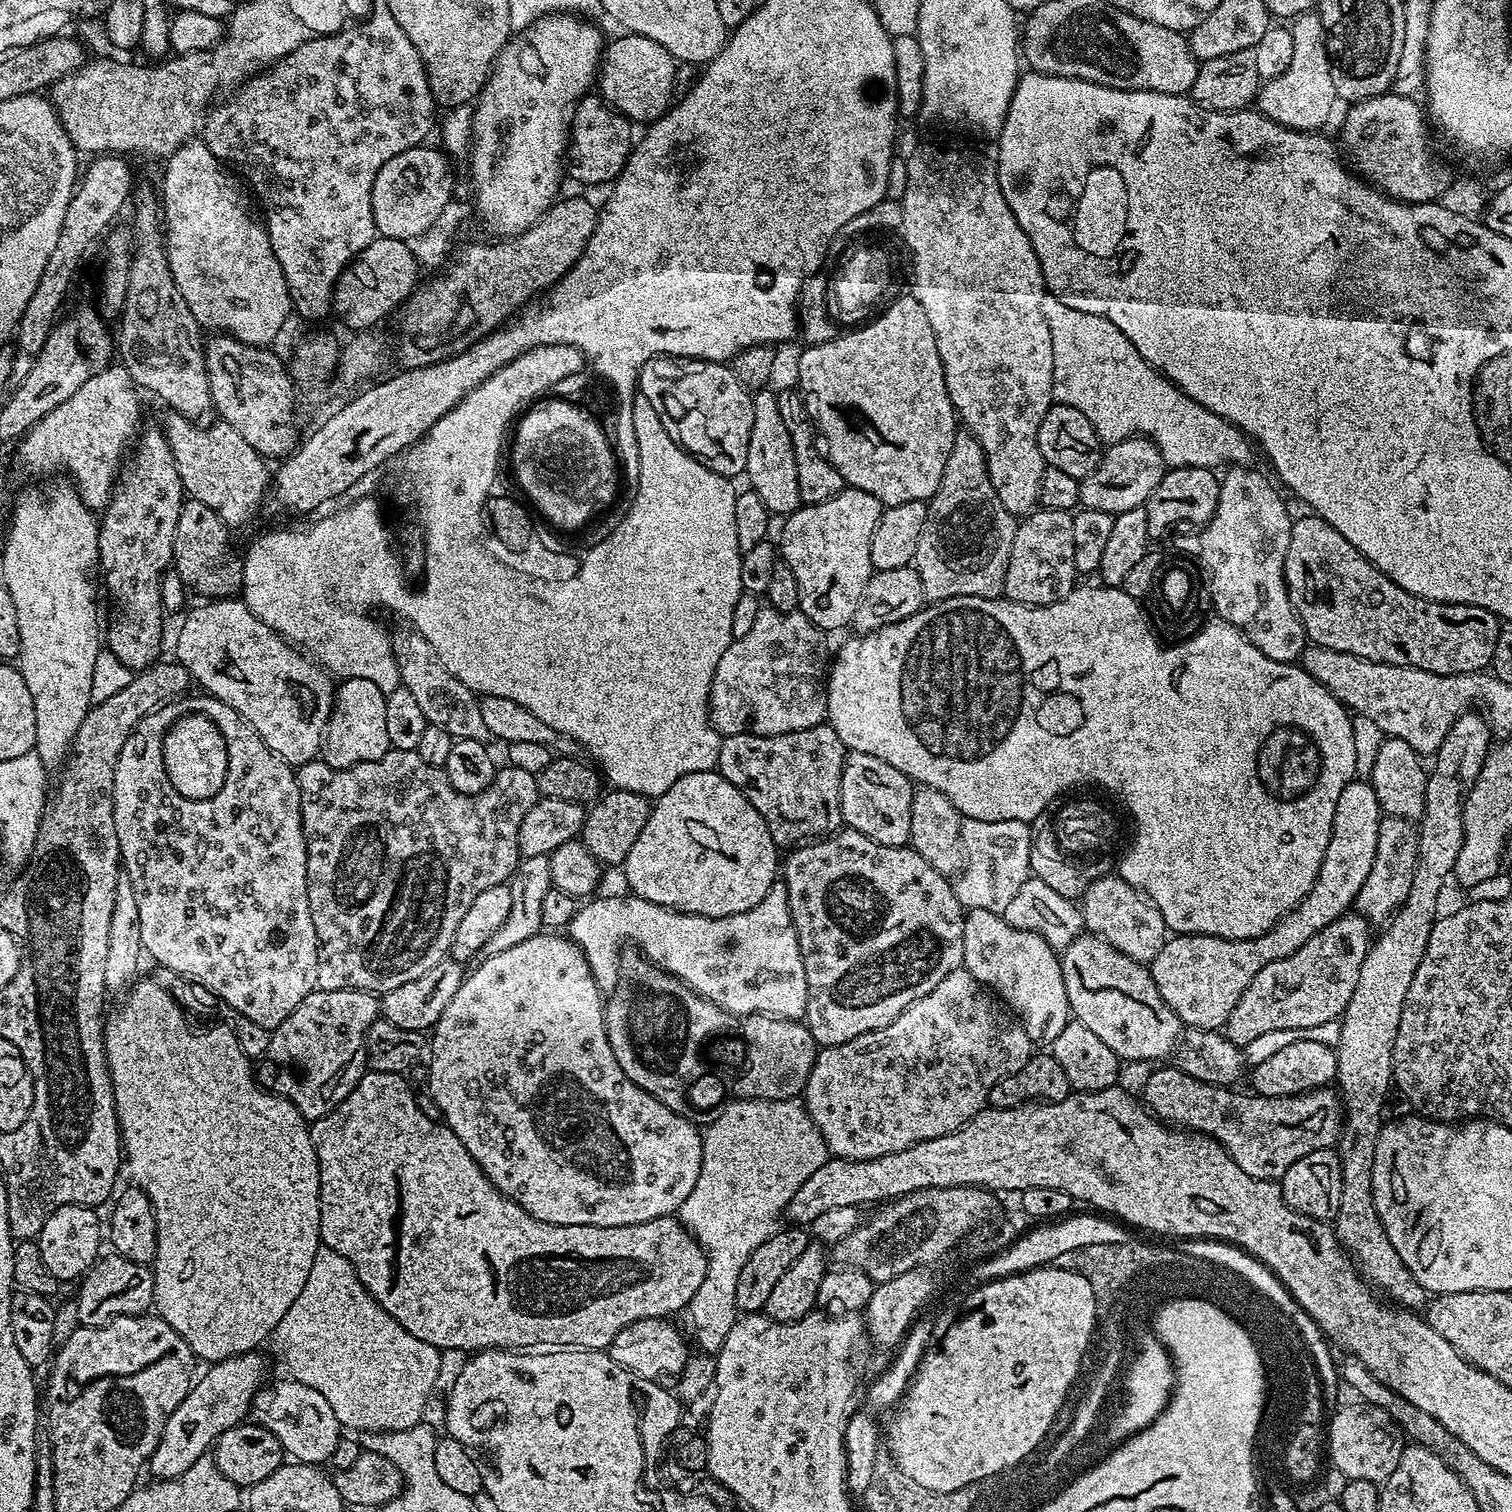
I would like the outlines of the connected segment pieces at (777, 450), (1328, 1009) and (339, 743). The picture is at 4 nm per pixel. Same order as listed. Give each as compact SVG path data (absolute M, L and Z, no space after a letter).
M760 390L752 397L754 406L754 426L750 430L750 451L746 454L747 487L762 498L769 513L786 518L801 507L798 494L798 470L794 467L794 446L790 442L790 433L782 423L778 411L778 398L772 390Z
M1349 910L1339 916L1330 926L1326 926L1306 946L1298 946L1294 954L1286 958L1278 958L1278 962L1270 962L1270 966L1262 966L1258 974L1254 974L1254 982L1246 986L1242 998L1234 1006L1226 1025L1228 1040L1237 1046L1252 1044L1271 1032L1284 1032L1289 1028L1296 1034L1299 1028L1320 1028L1323 1024L1339 1021L1344 1015L1346 1006L1350 1002L1350 994L1354 994L1354 986L1358 986L1358 970L1362 970L1362 962L1366 958L1370 947L1368 936L1369 921L1359 912Z
M344 678L336 688L336 701L324 731L322 759L331 768L349 768L382 758L390 747L386 734L386 693L366 678Z

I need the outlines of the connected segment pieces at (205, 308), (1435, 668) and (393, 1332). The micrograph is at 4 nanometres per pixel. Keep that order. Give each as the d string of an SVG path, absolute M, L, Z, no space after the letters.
M196 138L167 157L165 164L168 165L164 168L162 224L166 229L168 265L182 298L186 298L186 306L190 306L190 314L194 314L201 329L216 328L212 330L230 335L243 344L271 345L293 311L292 296L282 266L278 266L278 258L274 258L267 227L257 217L257 221L252 217L244 201L245 189L241 181L229 171L224 161Z
M1300 528L1300 532L1296 532L1296 540L1290 538L1284 559L1284 583L1288 586L1288 597L1304 624L1307 639L1315 647L1342 650L1374 662L1410 666L1443 676L1483 672L1491 665L1502 627L1500 617L1482 606L1418 598L1402 590L1402 586L1381 572L1372 572L1372 600L1368 600L1368 568L1364 568L1366 558L1352 560L1352 549L1355 547L1350 546L1346 538L1340 540L1340 548L1336 548L1336 552L1332 552L1332 544L1336 544L1336 536L1332 536L1332 532L1320 532L1320 536L1312 540L1312 528Z
M321 1247L318 1254L314 1254L314 1266L310 1266L310 1278L306 1278L306 1286L302 1286L302 1294L298 1294L298 1298L294 1302L294 1306L290 1306L290 1310L286 1310L286 1314L282 1318L282 1322L278 1322L274 1333L274 1341L280 1350L281 1356L284 1358L284 1364L288 1367L287 1375L293 1380L304 1383L306 1386L313 1387L330 1402L331 1409L337 1422L345 1429L356 1428L357 1433L368 1431L402 1431L408 1427L413 1427L425 1419L424 1411L428 1408L428 1399L432 1396L432 1391L436 1388L436 1383L440 1380L440 1356L441 1349L430 1346L430 1342L422 1342L422 1338L414 1338L414 1334L410 1334L410 1330L406 1330L397 1322L390 1314L386 1314L386 1310L382 1310L382 1306L372 1295L364 1289L364 1286L358 1274L354 1270L354 1266L346 1258L342 1258L342 1254L338 1254L334 1250Z

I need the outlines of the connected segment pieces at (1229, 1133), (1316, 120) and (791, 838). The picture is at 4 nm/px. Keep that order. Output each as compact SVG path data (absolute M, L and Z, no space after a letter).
M1168 1066L1149 1074L1142 1100L1157 1120L1211 1136L1226 1149L1230 1158L1234 1158L1234 1162L1238 1162L1238 1166L1242 1166L1242 1170L1246 1170L1246 1174L1263 1180L1279 1181L1286 1170L1298 1162L1298 1158L1314 1150L1331 1148L1340 1138L1342 1101L1331 1087L1315 1088L1312 1092L1300 1092L1296 1096L1243 1096L1240 1092L1232 1091L1236 1090L1228 1086L1207 1084L1174 1066Z
M1315 11L1304 12L1291 21L1294 38L1294 55L1290 66L1278 78L1263 81L1256 94L1255 107L1266 118L1299 132L1315 132L1323 129L1332 103L1338 97L1332 81L1332 61L1328 59L1328 47L1324 41L1324 27Z
M825 722L810 726L806 730L794 730L773 736L749 732L725 736L720 742L716 768L721 776L725 776L748 799L750 806L754 806L754 810L762 814L778 846L799 846L835 833L841 827L840 790L845 755L842 738L838 738L831 724Z

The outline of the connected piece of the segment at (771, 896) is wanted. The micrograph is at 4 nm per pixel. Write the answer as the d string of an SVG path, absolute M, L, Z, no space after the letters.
M776 879L770 886L770 890L766 894L766 898L762 898L762 902L758 902L758 906L754 906L750 910L746 910L742 914L730 914L726 918L706 918L705 916L695 916L689 912L674 912L670 908L663 908L649 900L643 900L641 896L625 894L625 896L604 896L601 900L597 898L589 899L587 902L581 903L577 907L574 918L568 924L566 935L568 939L573 940L575 944L582 950L582 954L586 958L586 962L590 966L590 970L594 974L594 982L600 987L601 993L611 993L612 987L616 985L616 966L618 963L618 947L616 943L619 940L633 940L635 947L643 952L652 963L664 969L665 972L676 976L683 982L687 988L691 988L699 996L706 997L710 1002L714 1002L722 1010L726 1010L730 1015L737 1018L747 1018L757 1014L765 1016L781 1016L783 1020L805 1019L804 1011L806 1010L806 1002L808 1001L808 987L806 986L806 968L802 962L802 954L800 953L800 943L798 942L798 934L795 930L795 922L790 914L790 906L788 905L788 895L786 894L786 886L783 879Z

